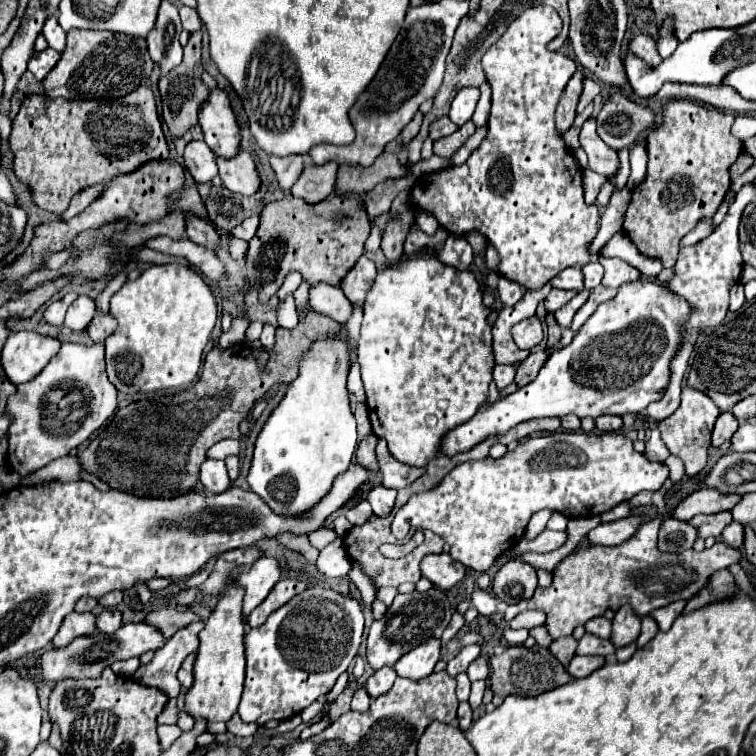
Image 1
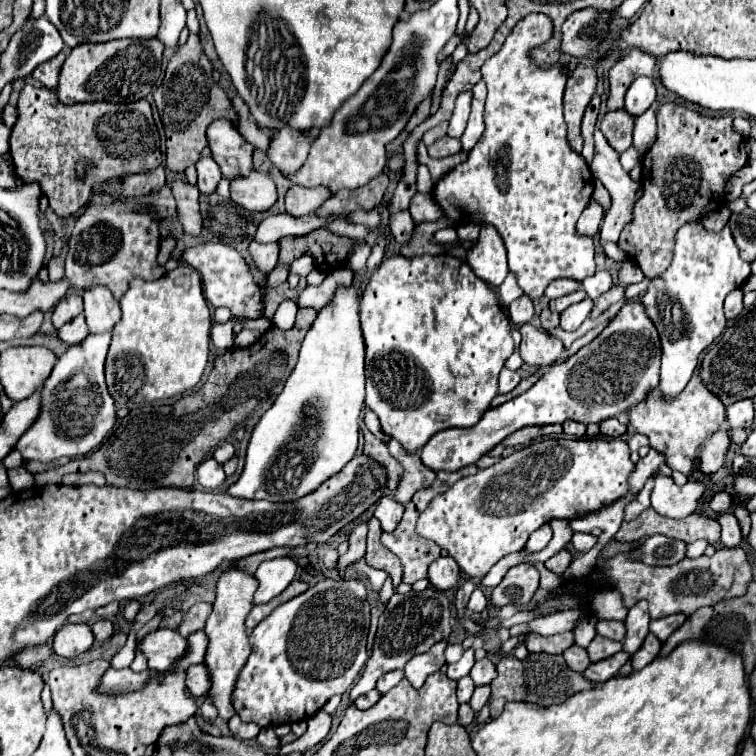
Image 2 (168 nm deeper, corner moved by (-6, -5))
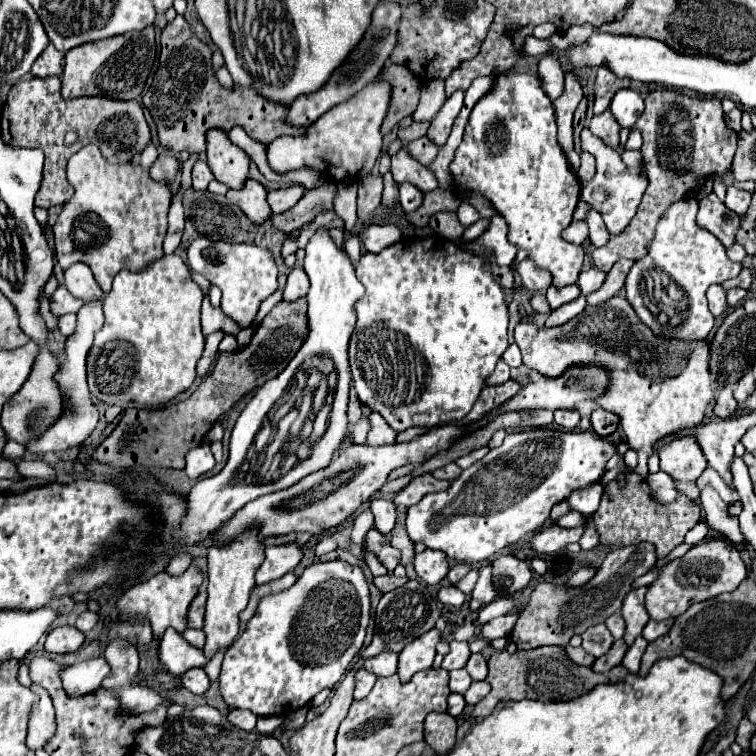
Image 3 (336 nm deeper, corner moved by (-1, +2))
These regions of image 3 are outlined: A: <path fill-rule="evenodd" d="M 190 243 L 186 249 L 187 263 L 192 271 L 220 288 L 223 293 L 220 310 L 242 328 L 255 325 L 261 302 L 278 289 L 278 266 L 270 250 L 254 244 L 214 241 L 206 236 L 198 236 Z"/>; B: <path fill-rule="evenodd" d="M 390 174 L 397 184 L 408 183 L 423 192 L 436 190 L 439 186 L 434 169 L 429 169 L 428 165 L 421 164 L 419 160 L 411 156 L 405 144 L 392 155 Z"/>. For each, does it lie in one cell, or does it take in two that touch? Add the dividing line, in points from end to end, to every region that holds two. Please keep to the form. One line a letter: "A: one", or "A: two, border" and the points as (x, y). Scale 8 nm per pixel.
A: one
B: one

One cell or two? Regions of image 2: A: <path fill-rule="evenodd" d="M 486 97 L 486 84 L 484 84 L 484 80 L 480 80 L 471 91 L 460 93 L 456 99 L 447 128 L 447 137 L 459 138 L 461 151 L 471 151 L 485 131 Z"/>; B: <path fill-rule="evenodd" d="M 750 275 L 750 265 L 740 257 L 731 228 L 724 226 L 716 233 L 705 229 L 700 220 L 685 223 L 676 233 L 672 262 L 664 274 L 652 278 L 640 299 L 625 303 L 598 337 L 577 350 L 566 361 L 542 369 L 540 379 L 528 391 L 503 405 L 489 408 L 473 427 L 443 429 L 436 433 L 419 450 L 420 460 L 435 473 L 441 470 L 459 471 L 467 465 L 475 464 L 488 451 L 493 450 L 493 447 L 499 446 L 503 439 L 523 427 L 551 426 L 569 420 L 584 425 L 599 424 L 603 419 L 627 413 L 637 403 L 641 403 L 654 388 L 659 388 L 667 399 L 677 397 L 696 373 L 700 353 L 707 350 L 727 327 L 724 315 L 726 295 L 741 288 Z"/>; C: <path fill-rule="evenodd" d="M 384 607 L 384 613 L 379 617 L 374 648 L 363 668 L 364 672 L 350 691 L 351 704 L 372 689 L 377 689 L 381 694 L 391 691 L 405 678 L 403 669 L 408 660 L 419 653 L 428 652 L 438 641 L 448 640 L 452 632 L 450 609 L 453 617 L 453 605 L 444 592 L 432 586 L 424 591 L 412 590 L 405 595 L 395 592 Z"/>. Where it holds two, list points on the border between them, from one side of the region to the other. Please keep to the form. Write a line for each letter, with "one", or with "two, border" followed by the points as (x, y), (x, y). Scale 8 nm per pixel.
A: two, border (471, 91), (469, 115), (459, 137)
B: two, border (640, 299), (646, 315), (658, 332), (660, 349), (659, 387)
C: two, border (402, 670), (396, 668), (384, 672), (376, 680), (375, 688)

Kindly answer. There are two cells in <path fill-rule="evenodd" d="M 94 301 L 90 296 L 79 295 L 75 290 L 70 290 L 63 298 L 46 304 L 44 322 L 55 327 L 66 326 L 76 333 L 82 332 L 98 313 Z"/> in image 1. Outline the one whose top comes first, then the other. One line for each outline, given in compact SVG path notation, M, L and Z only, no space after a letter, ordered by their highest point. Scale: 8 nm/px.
M70 290L63 298L55 302L47 303L47 308L43 312L44 322L55 327L62 327L64 325L67 310L76 298L79 298L79 294L76 294L75 290Z
M79 295L79 298L67 310L64 325L74 332L82 332L84 328L88 327L91 318L96 315L97 308L94 298L90 296Z

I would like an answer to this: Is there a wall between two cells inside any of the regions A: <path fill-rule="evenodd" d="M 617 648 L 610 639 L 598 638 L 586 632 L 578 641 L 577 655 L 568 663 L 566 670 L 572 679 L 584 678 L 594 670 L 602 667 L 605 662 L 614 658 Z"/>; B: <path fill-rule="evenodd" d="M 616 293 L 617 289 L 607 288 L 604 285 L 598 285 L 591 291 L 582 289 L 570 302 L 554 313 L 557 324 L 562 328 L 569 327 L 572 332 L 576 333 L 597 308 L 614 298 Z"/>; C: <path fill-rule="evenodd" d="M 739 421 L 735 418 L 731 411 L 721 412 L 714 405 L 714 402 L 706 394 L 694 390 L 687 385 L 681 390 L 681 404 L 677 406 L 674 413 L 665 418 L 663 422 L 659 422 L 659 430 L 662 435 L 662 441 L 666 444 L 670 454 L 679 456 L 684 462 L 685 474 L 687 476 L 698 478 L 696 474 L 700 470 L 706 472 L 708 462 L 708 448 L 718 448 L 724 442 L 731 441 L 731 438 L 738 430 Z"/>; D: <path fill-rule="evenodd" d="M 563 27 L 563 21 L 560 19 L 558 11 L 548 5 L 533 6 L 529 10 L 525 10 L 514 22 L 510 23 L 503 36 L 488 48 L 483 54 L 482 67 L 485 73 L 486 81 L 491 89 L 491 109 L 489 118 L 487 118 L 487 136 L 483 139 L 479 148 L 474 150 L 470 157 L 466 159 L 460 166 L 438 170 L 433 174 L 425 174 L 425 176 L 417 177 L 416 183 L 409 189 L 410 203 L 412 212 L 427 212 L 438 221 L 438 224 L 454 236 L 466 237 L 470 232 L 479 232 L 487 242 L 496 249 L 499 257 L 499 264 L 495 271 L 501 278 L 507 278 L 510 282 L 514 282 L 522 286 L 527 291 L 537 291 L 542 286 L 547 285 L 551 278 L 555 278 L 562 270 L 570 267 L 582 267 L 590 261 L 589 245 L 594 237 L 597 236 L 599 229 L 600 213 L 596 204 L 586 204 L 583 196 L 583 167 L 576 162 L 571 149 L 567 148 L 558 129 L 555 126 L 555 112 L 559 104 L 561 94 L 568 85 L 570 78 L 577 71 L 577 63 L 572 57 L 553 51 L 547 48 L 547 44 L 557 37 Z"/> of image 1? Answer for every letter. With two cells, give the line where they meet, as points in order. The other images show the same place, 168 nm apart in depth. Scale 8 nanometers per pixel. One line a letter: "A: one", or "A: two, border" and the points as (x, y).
A: two, border (577, 655), (596, 654), (601, 655), (607, 660)
B: two, border (590, 291), (587, 299), (573, 315), (569, 326)
C: two, border (721, 412), (714, 422), (710, 435), (711, 445)
D: one

